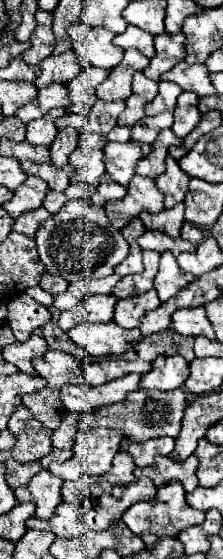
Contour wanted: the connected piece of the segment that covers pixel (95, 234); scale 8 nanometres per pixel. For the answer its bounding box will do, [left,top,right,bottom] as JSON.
[35,200,129,282]

